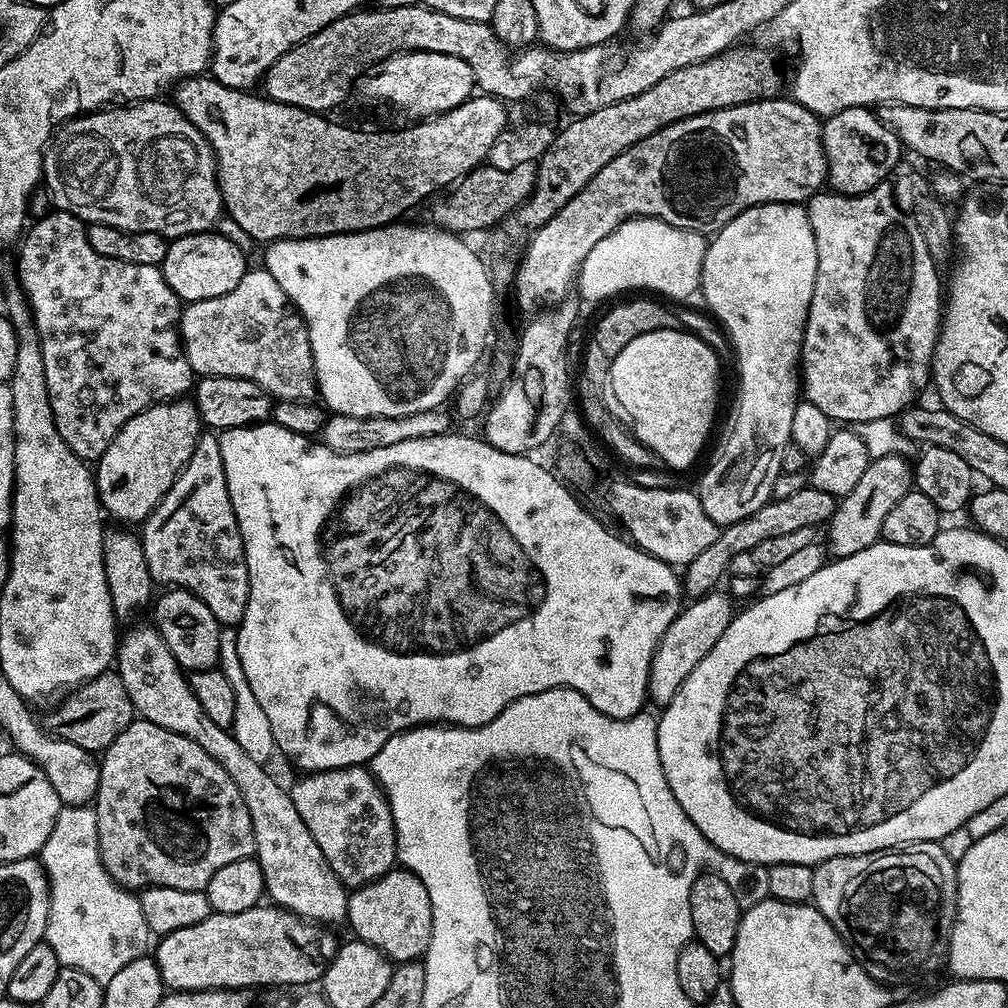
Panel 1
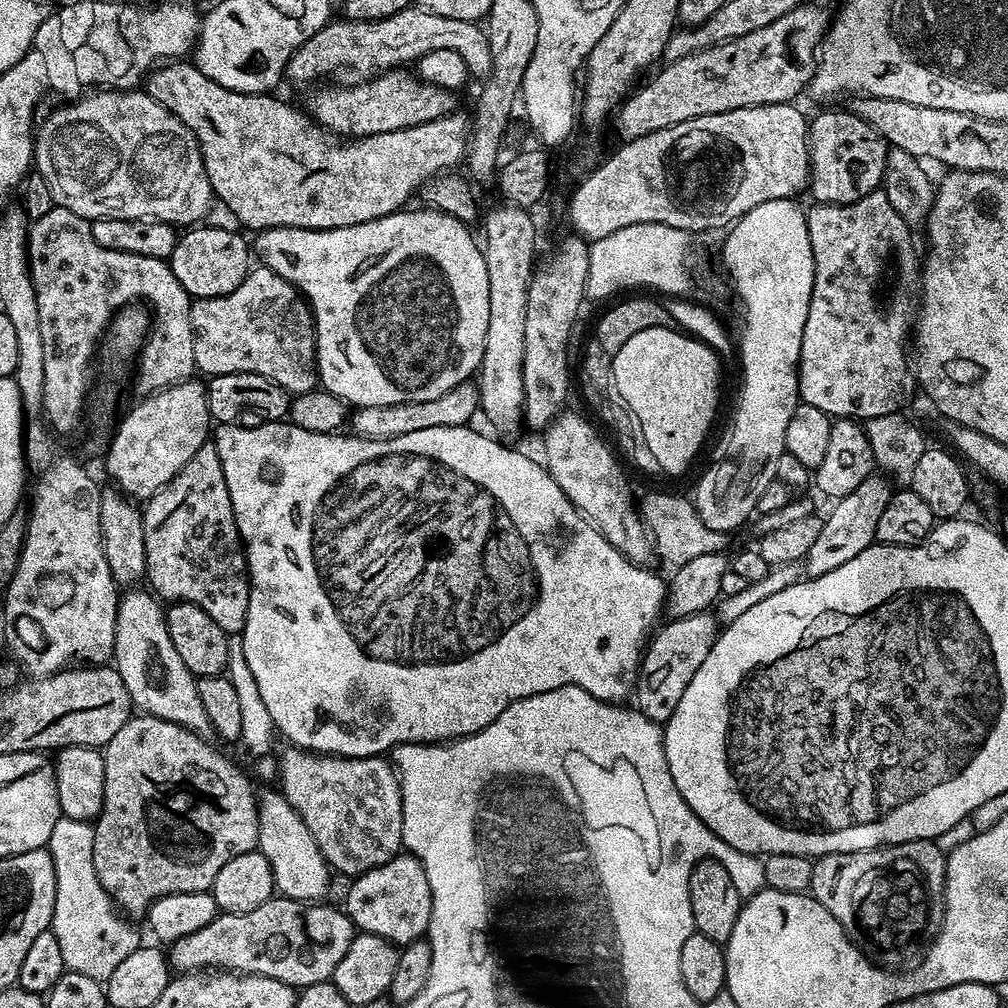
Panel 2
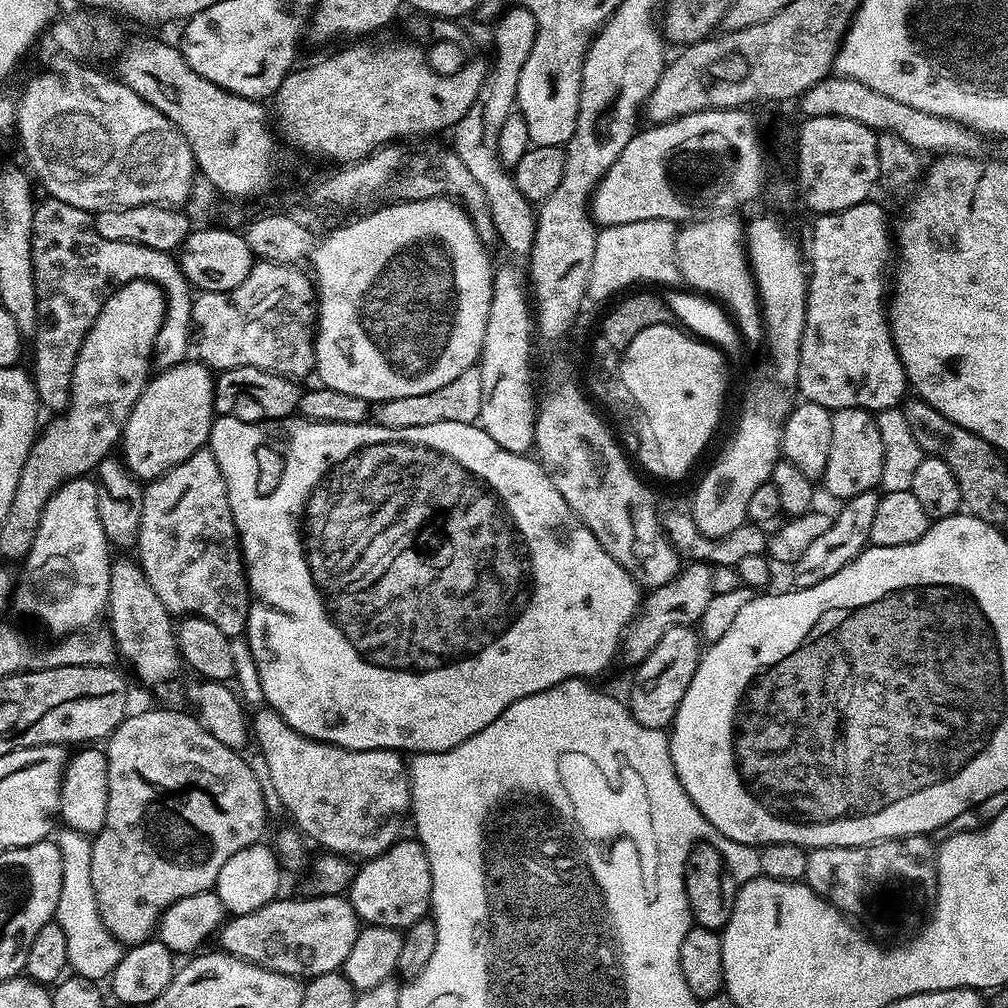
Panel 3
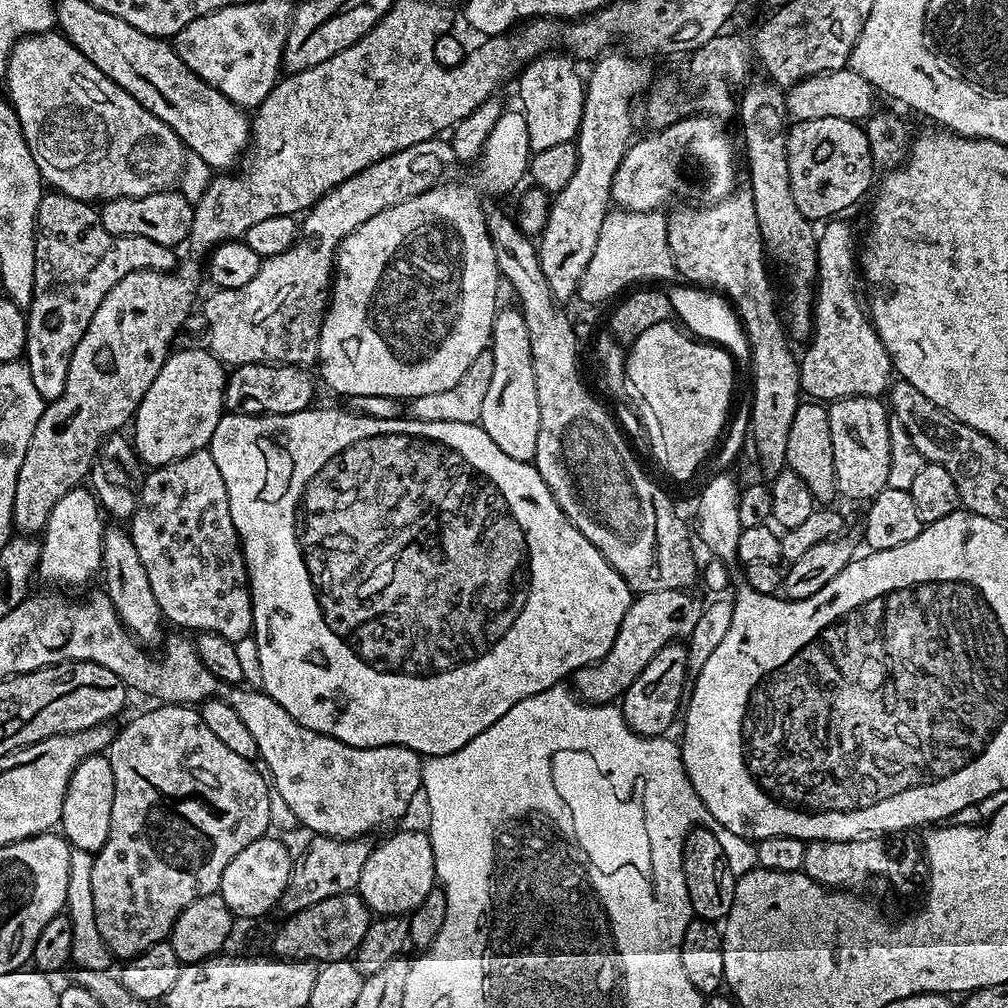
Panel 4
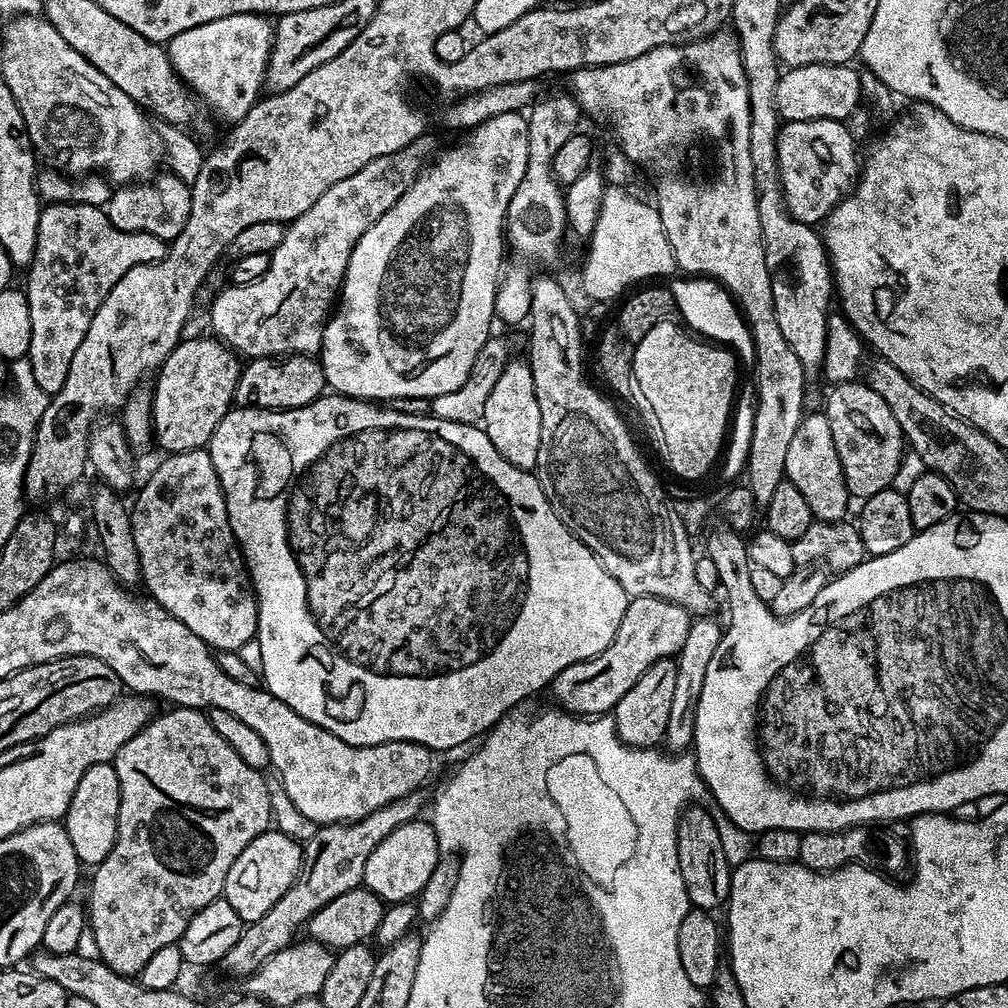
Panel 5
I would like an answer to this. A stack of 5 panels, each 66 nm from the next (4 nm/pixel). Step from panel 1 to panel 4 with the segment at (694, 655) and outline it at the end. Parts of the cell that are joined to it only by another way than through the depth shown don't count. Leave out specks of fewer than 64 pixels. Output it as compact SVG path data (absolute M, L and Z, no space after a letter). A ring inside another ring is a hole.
M683 643L667 644L650 658L646 670L634 678L634 682L625 690L622 697L622 711L630 730L643 736L662 736L672 723L677 723L682 701L686 696L684 679L689 679L688 649Z

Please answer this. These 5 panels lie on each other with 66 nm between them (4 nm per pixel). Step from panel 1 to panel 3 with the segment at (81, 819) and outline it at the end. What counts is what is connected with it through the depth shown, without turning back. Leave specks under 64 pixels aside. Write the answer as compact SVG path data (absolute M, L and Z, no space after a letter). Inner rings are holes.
M64 828L61 833L61 836L55 837L55 841L62 856L62 894L58 898L54 920L62 926L62 934L66 934L68 968L77 976L104 982L111 977L112 971L124 957L125 949L116 941L114 934L106 930L98 914L98 902L94 898L94 886L90 878L92 840L73 828Z

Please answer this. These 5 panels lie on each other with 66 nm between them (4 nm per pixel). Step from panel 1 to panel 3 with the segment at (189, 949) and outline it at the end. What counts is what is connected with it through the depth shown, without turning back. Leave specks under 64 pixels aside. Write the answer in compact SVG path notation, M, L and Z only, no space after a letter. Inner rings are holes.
M309 895L307 899L283 900L283 898L277 898L250 914L232 916L218 933L219 947L240 960L248 960L252 964L297 978L311 978L327 972L341 971L346 957L350 954L350 949L354 947L354 938L358 938L362 921L356 916L354 906L348 901L347 895Z

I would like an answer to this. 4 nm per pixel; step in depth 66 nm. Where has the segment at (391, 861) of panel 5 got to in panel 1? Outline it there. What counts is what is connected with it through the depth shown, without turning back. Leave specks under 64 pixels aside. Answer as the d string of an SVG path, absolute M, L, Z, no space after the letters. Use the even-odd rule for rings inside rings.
M397 866L382 878L378 878L369 884L363 884L355 889L348 898L347 927L352 927L351 935L355 939L374 946L383 956L393 962L406 960L419 961L428 950L428 943L432 937L432 907L430 906L430 894L426 894L426 886L413 872L409 872L403 866Z

